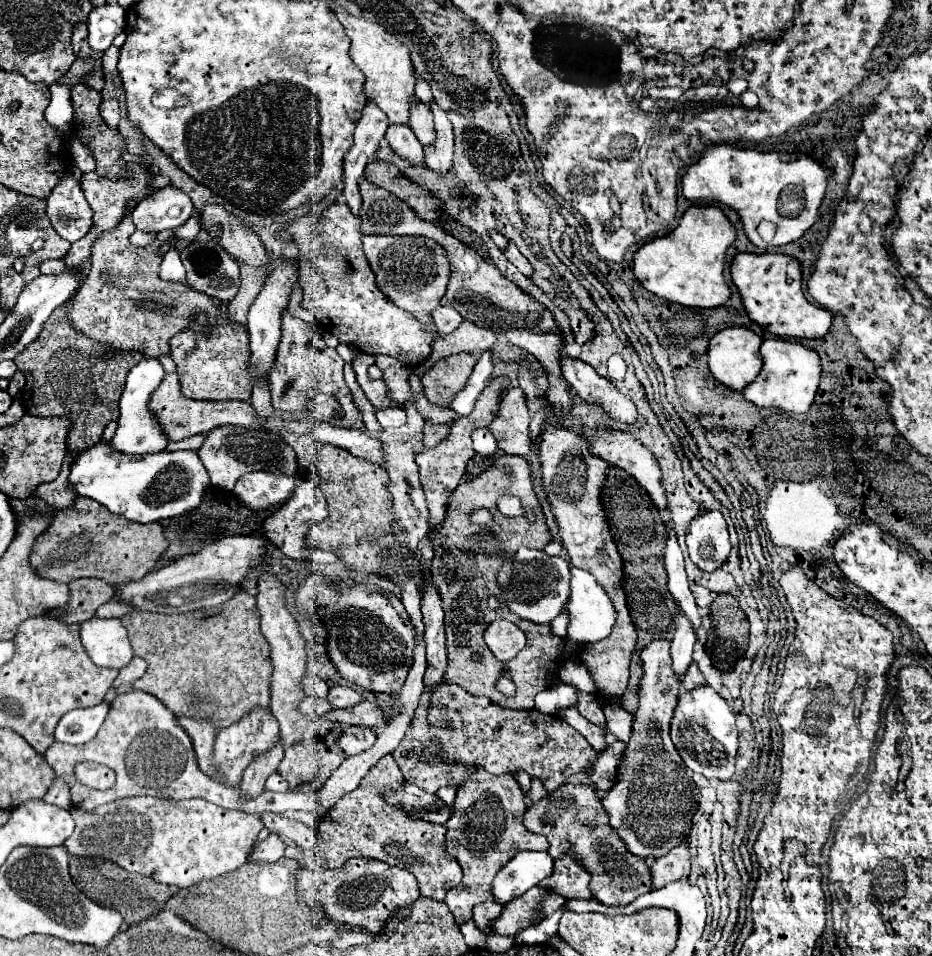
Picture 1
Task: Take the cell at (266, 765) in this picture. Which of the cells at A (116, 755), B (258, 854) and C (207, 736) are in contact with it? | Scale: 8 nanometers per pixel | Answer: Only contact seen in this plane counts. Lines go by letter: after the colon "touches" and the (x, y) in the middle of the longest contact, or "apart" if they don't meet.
A: touches (248, 798)
B: apart
C: apart

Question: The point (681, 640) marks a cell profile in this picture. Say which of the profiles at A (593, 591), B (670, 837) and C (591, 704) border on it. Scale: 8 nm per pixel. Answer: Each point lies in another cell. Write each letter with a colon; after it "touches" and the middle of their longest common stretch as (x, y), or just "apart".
A: apart
B: touches (671, 662)
C: apart

